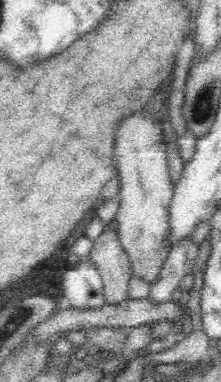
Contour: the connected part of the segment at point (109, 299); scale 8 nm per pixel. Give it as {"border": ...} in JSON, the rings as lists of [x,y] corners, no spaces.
{"border":[[[114,220],[104,225],[104,231],[95,239],[88,256],[103,280],[105,302],[113,306],[129,299],[129,280],[134,275],[130,259],[119,242],[116,226]]]}

